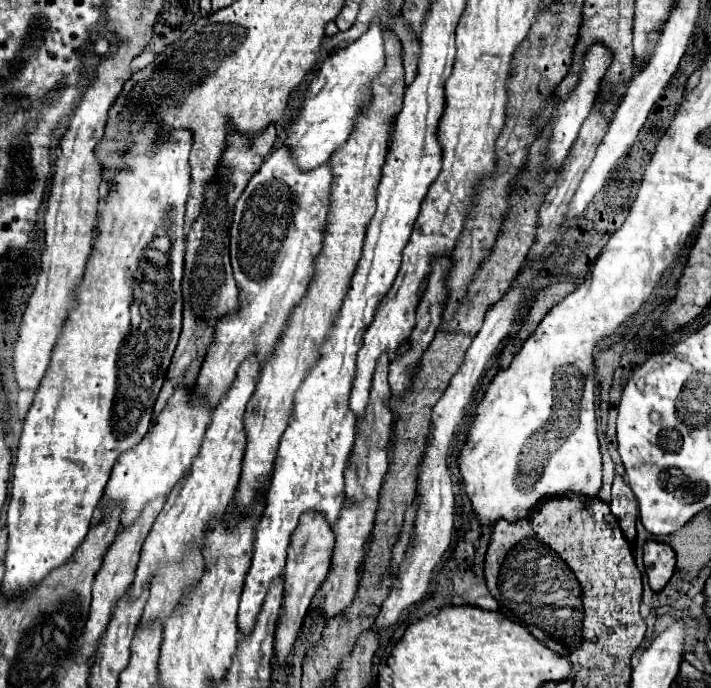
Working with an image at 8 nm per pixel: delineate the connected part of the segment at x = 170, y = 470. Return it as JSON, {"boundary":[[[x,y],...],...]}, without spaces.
{"boundary":[[[180,387],[168,401],[168,407],[150,427],[148,435],[134,449],[120,455],[102,497],[104,513],[108,513],[114,507],[120,509],[118,531],[130,527],[140,517],[140,511],[144,511],[144,507],[152,499],[158,497],[166,499],[170,495],[172,487],[176,487],[176,483],[190,471],[194,459],[198,457],[208,423],[210,423],[210,411],[206,407],[196,407],[192,391],[188,393],[184,387]]]}

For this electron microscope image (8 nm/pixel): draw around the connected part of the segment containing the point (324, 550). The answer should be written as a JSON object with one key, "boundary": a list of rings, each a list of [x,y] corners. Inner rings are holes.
{"boundary":[[[306,513],[300,517],[300,525],[292,535],[292,545],[288,547],[288,561],[284,569],[284,599],[282,599],[282,611],[276,625],[276,639],[274,639],[274,663],[284,669],[284,661],[290,655],[294,641],[298,637],[298,631],[302,627],[302,619],[308,611],[308,605],[320,585],[326,579],[330,557],[334,549],[334,533],[328,527],[324,515],[320,513]]]}

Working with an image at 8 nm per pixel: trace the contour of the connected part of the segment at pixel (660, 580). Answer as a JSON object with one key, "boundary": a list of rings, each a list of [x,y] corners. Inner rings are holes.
{"boundary":[[[648,541],[644,545],[644,565],[648,583],[654,593],[660,593],[674,573],[674,551],[666,543]]]}

